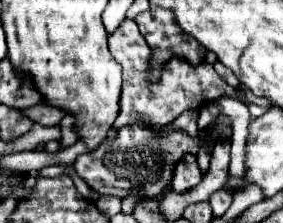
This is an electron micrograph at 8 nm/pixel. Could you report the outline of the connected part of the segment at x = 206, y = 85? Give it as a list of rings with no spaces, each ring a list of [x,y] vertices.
[[[127,18],[123,26],[119,26],[119,32],[109,36],[109,50],[113,58],[121,64],[123,82],[121,98],[119,98],[119,116],[113,122],[113,128],[123,126],[149,126],[149,128],[161,128],[171,124],[177,116],[181,116],[185,110],[199,110],[207,102],[213,102],[221,98],[223,94],[233,94],[235,88],[229,86],[211,64],[203,62],[199,66],[191,66],[183,58],[169,58],[165,66],[161,68],[161,78],[157,82],[149,80],[151,74],[151,48],[141,36],[137,24]]]

